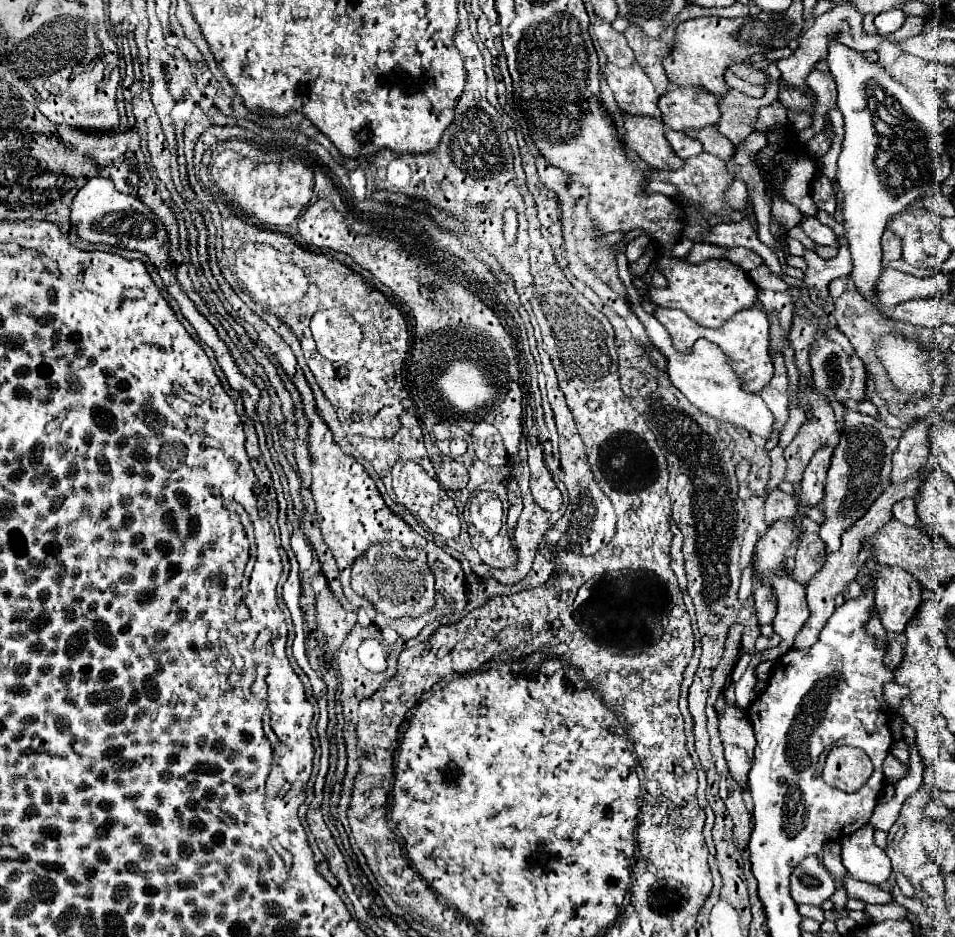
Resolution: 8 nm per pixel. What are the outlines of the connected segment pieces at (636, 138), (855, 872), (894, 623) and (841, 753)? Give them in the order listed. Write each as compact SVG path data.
M623 112L625 138L623 142L635 150L651 168L681 168L681 158L669 148L663 136L663 122L653 116Z
M869 824L855 834L845 836L841 840L841 846L843 866L847 868L849 876L869 884L887 882L891 874L891 860L879 846L875 846L873 828Z
M885 566L879 572L875 572L875 608L883 622L883 628L889 634L903 634L907 624L915 618L919 606L921 606L921 584L909 572L891 566Z
M839 746L829 752L823 776L827 784L845 792L855 792L865 784L865 780L869 780L871 772L873 762L863 750L855 746Z

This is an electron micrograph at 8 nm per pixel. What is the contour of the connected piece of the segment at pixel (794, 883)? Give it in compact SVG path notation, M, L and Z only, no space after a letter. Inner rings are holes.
M817 856L803 858L791 876L791 896L797 904L821 906L833 896L835 890L837 882Z

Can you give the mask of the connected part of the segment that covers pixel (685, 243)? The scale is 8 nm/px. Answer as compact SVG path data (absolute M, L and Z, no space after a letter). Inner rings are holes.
M682 236L679 240L680 241L672 247L671 255L673 257L683 258L689 253L689 250L693 247L694 242L685 236Z

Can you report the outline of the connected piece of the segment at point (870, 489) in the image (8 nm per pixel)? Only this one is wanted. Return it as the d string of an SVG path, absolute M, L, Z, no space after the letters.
M847 410L843 436L835 448L831 468L827 472L825 484L825 500L823 500L823 514L825 522L819 530L821 540L827 544L827 552L835 552L841 548L841 536L849 530L869 506L877 500L877 496L889 486L889 468L891 468L891 454L897 448L903 430L889 428L885 422L875 420L871 416L855 416L855 412Z

